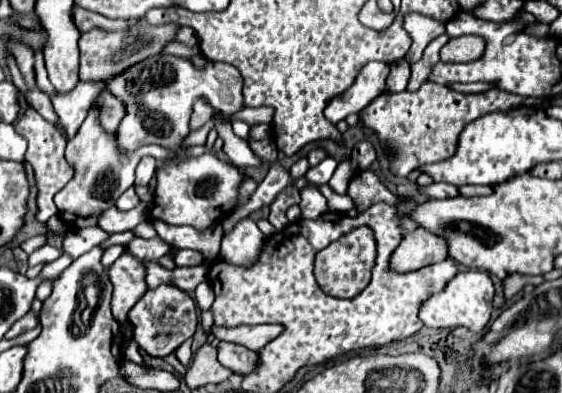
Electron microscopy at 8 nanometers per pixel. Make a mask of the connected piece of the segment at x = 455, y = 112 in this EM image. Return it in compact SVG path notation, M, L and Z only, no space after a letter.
M427 80L416 93L408 93L408 91L390 93L390 95L382 93L362 110L361 115L365 126L376 131L380 141L390 149L392 173L406 177L408 173L412 173L422 165L450 159L456 153L458 135L470 121L486 113L508 111L512 107L522 107L522 105L540 107L544 100L536 97L528 99L528 97L512 95L500 89L490 89L478 95L464 95L464 93L452 91L450 87L432 85L432 82Z

